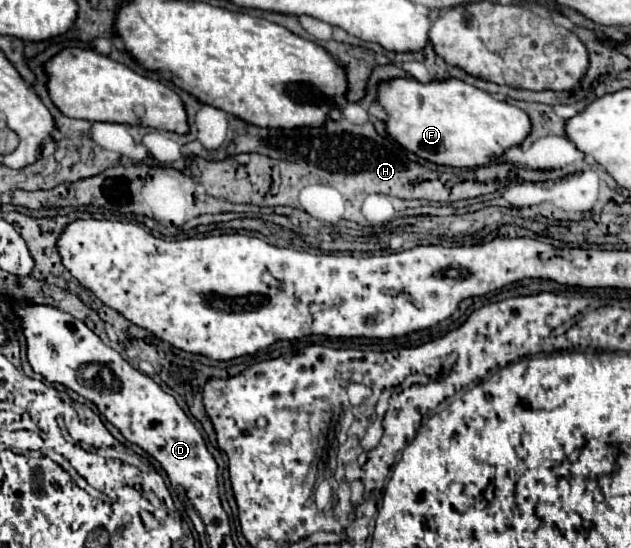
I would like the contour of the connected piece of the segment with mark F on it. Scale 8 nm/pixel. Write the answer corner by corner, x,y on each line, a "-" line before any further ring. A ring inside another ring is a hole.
393,78
389,82
381,82
377,92
379,92
377,100
381,108
389,114
389,118
385,120
387,134
405,150
441,166
457,166
457,168
483,166
493,158
501,156
509,146
521,144
531,130
531,122
527,120
527,114
523,110
519,110
513,104
499,102
491,98
487,92
455,78
431,80
431,82
419,82
415,78

